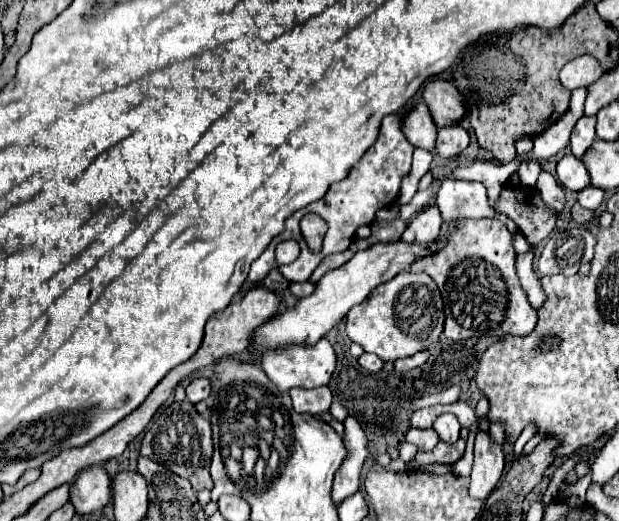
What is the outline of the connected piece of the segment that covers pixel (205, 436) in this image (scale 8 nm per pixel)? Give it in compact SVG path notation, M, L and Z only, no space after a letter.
M189 401L171 403L151 421L151 425L141 441L139 453L143 457L155 459L155 463L167 467L175 475L189 479L197 493L203 489L209 489L209 491L213 489L213 481L209 477L209 463L211 463L211 453L213 453L211 425L205 417L201 417L197 413L195 405Z

